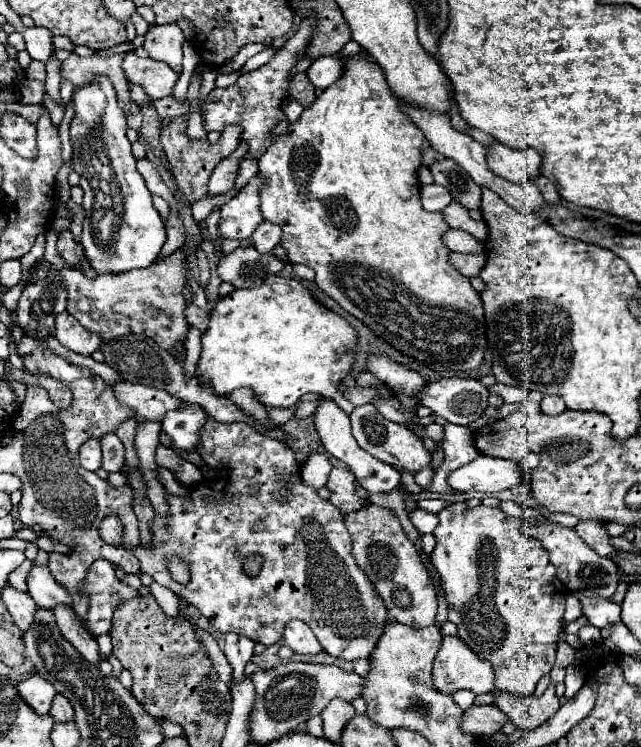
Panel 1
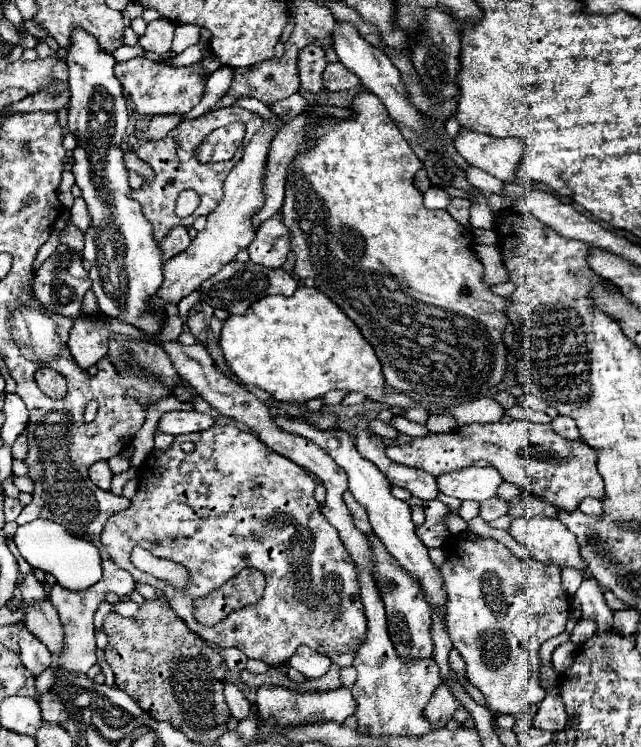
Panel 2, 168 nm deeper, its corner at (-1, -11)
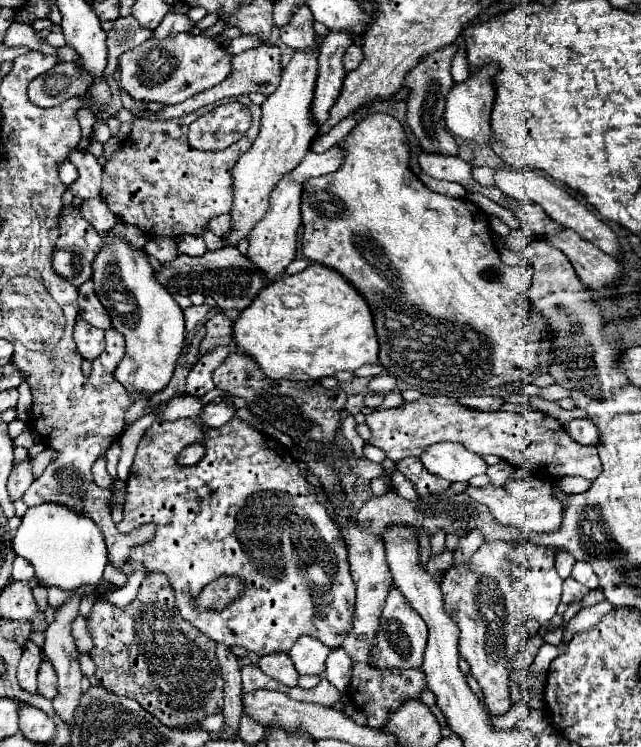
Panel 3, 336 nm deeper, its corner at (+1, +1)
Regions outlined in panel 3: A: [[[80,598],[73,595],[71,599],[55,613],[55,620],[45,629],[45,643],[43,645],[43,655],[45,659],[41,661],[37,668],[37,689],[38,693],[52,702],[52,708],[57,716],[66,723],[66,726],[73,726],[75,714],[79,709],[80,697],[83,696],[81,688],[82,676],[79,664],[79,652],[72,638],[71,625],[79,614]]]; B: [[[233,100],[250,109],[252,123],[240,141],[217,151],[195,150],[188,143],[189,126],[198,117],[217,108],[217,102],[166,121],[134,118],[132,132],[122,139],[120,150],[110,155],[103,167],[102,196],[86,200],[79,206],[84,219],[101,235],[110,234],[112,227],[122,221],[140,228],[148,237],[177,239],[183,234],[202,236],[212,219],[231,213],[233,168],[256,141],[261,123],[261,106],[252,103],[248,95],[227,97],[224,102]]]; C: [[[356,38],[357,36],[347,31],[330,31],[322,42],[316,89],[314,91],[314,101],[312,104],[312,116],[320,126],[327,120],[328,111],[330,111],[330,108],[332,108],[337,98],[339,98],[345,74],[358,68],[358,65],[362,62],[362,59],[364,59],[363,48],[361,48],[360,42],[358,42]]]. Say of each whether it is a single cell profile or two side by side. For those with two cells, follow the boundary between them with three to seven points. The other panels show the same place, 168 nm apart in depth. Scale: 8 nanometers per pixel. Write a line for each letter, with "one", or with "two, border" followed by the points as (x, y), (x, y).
A: two, border (45, 659), (51, 663), (57, 675), (56, 692), (51, 701)
B: two, border (102, 196), (107, 207), (119, 220)
C: two, border (356, 41), (346, 50), (342, 58), (343, 67), (347, 71)

